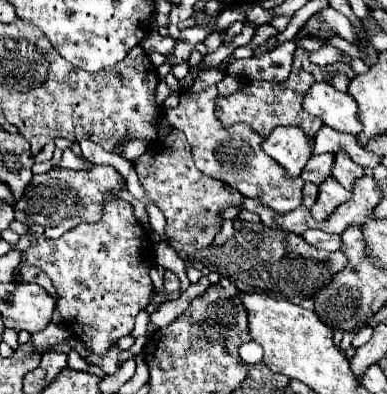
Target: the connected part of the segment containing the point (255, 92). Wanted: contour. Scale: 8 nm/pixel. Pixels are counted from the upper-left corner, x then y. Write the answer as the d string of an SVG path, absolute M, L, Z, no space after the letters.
M297 49L295 57L293 57L293 69L291 75L283 81L283 83L267 83L267 81L247 81L247 85L243 89L239 89L237 93L223 97L217 97L217 107L215 107L215 115L219 117L219 121L223 123L223 127L229 127L233 123L247 123L249 127L253 127L261 137L267 137L269 131L273 131L275 127L285 127L285 125L293 125L303 129L309 137L315 137L315 133L321 127L321 119L309 115L307 111L303 111L301 101L303 101L303 89L305 83L315 83L315 81L327 81L333 73L343 71L347 77L353 77L353 69L347 63L335 63L329 67L317 67L307 59L307 51Z

